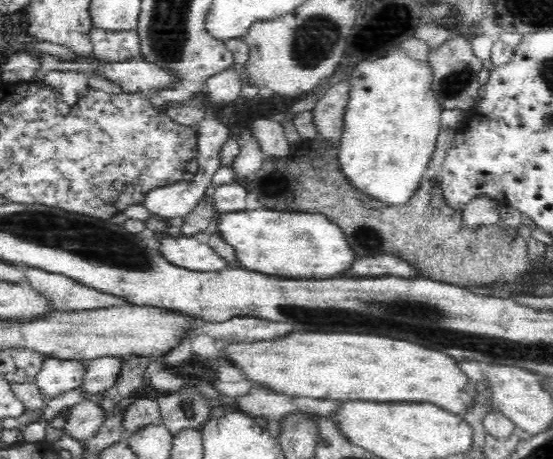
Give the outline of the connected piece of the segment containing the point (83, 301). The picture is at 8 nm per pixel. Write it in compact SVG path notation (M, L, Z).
M28 268L24 272L24 278L64 312L98 311L122 307L126 303L124 298L87 288L71 277L50 273L43 269Z

